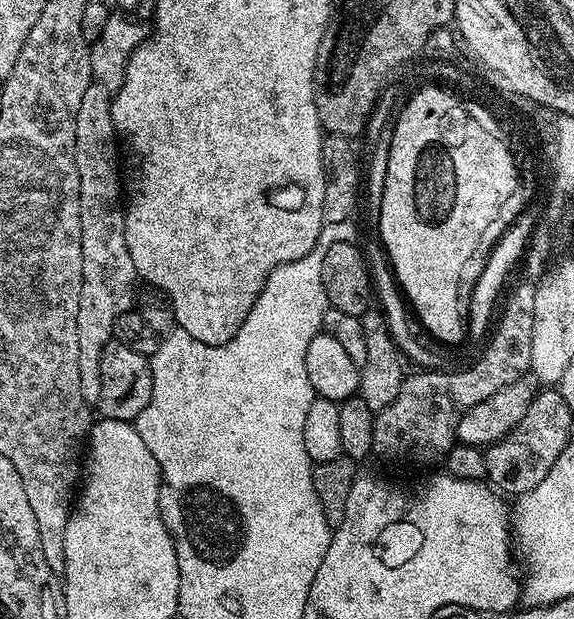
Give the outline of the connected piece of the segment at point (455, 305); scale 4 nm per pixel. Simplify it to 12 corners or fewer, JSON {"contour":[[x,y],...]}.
{"contour":[[442,86],[397,116],[380,243],[412,315],[466,339],[461,279],[513,164]]}

